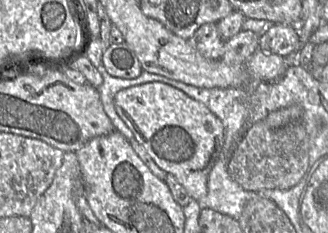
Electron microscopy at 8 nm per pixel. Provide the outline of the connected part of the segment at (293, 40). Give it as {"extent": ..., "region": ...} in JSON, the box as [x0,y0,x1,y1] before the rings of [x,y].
{"extent":[258,23,301,57],"region":[[[274,23],[260,34],[258,50],[285,57],[300,47],[301,40],[296,25]]]}

